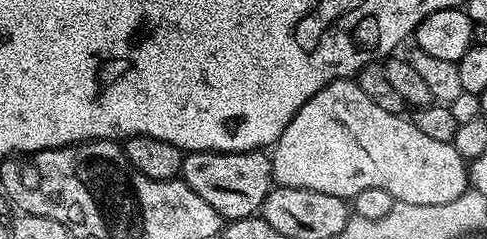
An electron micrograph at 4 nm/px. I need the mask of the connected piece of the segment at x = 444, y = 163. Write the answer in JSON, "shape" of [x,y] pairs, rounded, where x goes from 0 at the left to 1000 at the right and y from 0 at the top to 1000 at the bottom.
{"shape":[[[694,331],[688,347],[669,356],[653,393],[637,406],[637,423],[628,423],[628,439],[620,439],[620,456],[612,456],[612,473],[595,506],[595,523],[587,523],[579,573],[556,619],[554,661],[559,674],[559,745],[573,778],[626,782],[628,791],[645,791],[653,808],[678,808],[686,824],[702,824],[710,837],[721,837],[723,820],[743,808],[743,791],[774,782],[776,791],[793,791],[793,808],[801,808],[807,837],[817,849],[910,858],[916,845],[932,841],[936,824],[947,824],[953,799],[963,795],[965,782],[963,703],[957,695],[957,669],[940,644],[930,603],[916,590],[889,590],[883,573],[875,573],[875,556],[860,548],[858,523],[850,523],[844,494],[793,473],[793,456],[768,439],[768,423],[760,423],[760,406],[752,406],[752,389],[743,389],[737,343],[713,331]]]}

